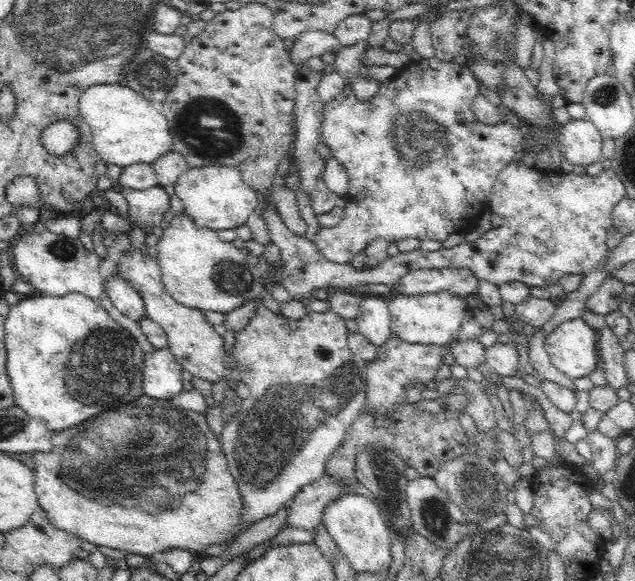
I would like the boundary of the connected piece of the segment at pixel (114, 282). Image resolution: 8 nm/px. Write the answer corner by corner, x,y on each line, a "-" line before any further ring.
124,277
110,279
106,291
114,307
120,313
124,313
128,319
139,320
145,316
146,309
144,309
144,301
140,298
139,291
136,291

